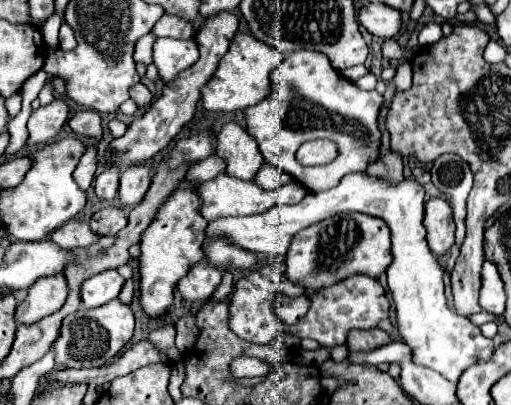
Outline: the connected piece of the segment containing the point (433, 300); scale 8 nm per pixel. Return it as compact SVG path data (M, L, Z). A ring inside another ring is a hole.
M352 172L340 180L336 188L324 192L310 192L302 202L294 206L274 206L262 214L242 216L242 218L218 218L206 228L208 238L224 238L236 248L262 252L268 256L286 258L290 240L302 228L320 222L338 212L364 212L382 218L392 230L392 264L388 266L388 288L396 304L396 326L402 340L412 350L412 360L420 366L432 368L446 376L450 382L458 382L460 374L472 366L476 360L486 360L494 344L486 338L478 326L468 318L458 316L446 306L444 296L444 268L440 266L434 252L426 242L426 230L422 226L424 218L424 188L410 176L398 184L386 178L370 176L366 172Z

